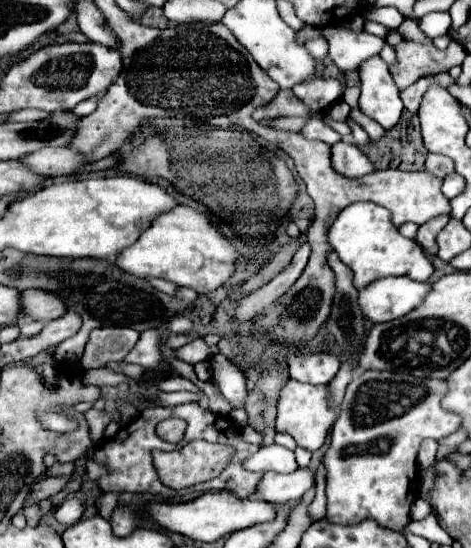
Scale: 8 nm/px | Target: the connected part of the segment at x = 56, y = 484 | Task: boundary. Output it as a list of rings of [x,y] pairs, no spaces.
[[[65,475],[63,477],[45,477],[37,485],[33,485],[31,495],[29,495],[29,501],[35,501],[37,503],[41,499],[49,499],[55,493],[63,491],[67,483],[69,483],[69,477],[65,477]]]

